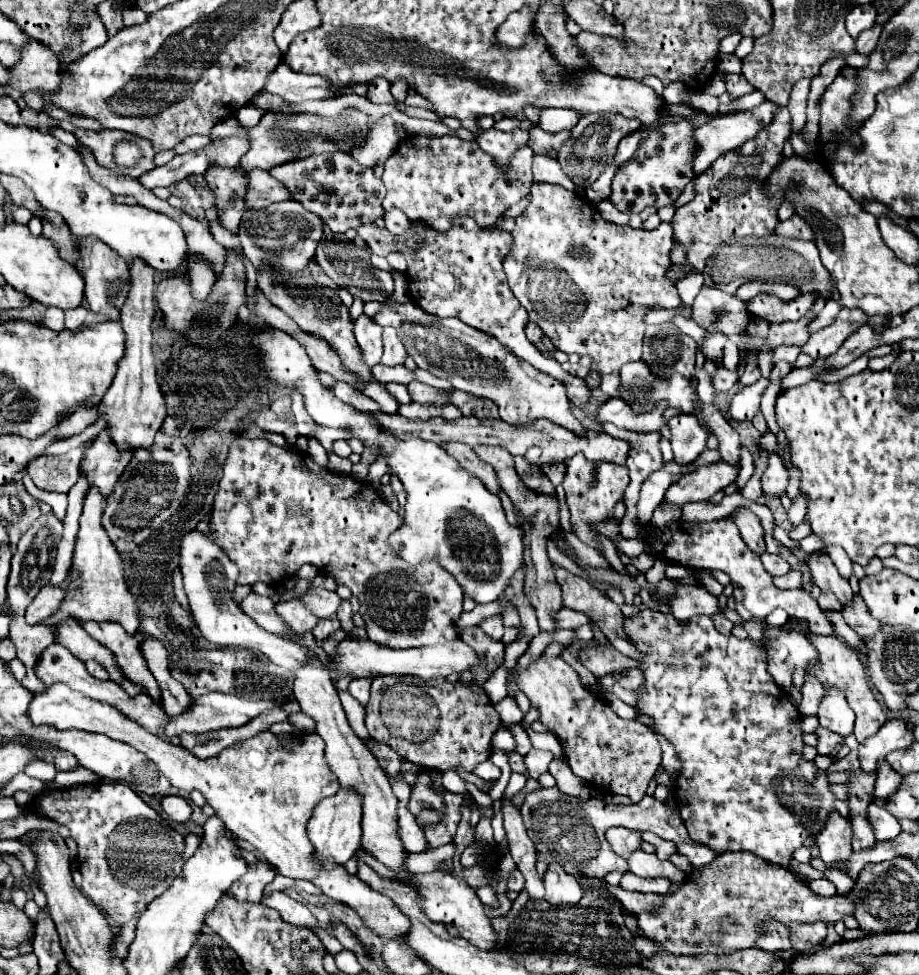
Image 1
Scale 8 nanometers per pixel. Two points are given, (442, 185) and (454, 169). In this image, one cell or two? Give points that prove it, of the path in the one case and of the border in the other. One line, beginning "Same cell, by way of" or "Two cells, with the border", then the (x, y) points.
Same cell, by way of (449, 179)

